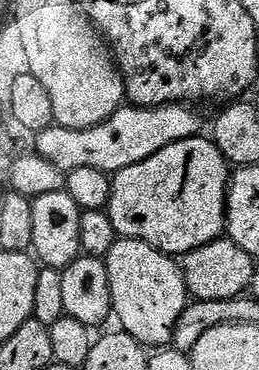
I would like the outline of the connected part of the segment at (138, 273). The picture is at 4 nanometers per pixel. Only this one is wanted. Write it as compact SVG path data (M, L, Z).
M117 238L108 258L108 276L115 322L148 349L164 349L173 342L176 326L190 302L183 266L173 256L141 239Z

